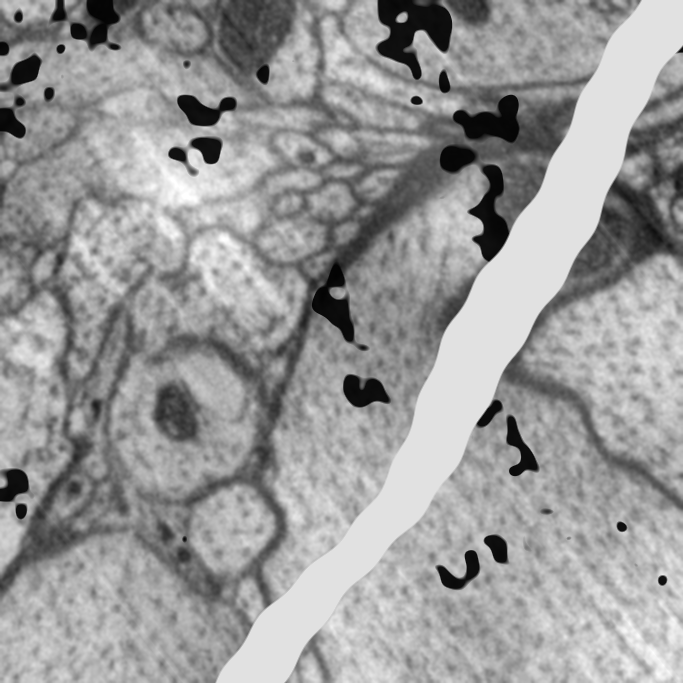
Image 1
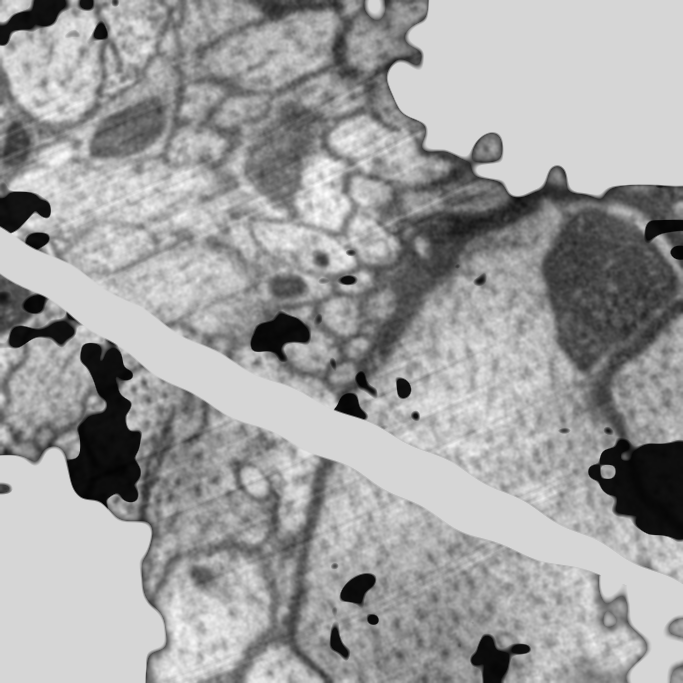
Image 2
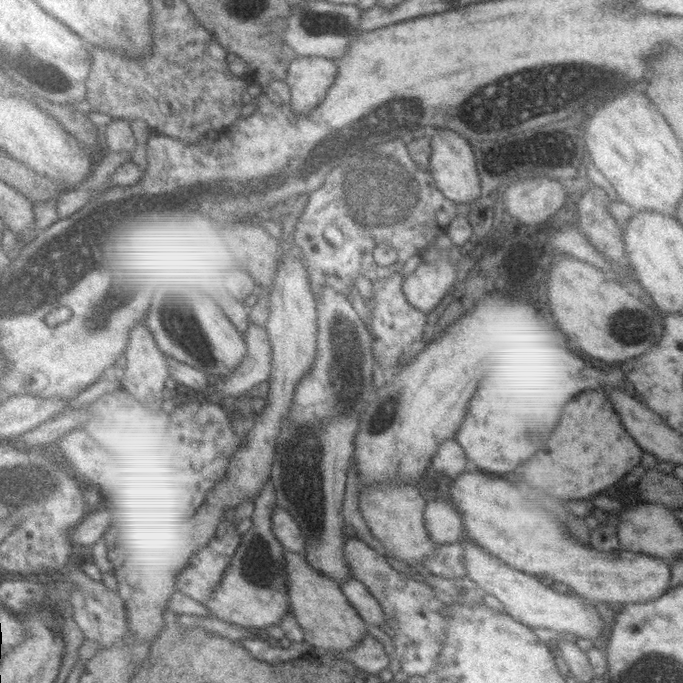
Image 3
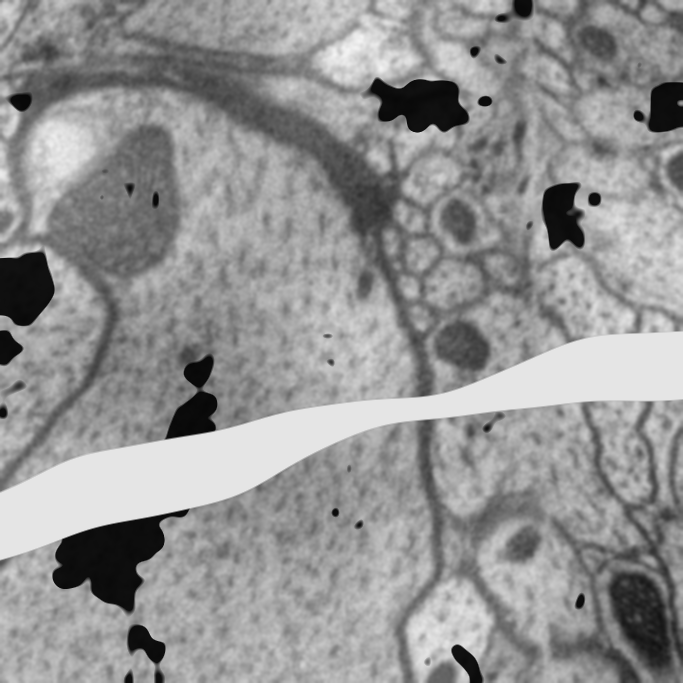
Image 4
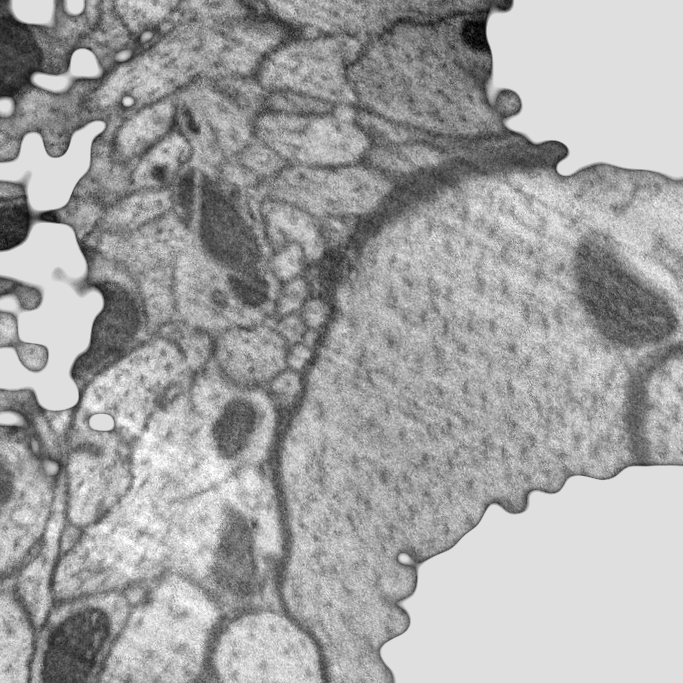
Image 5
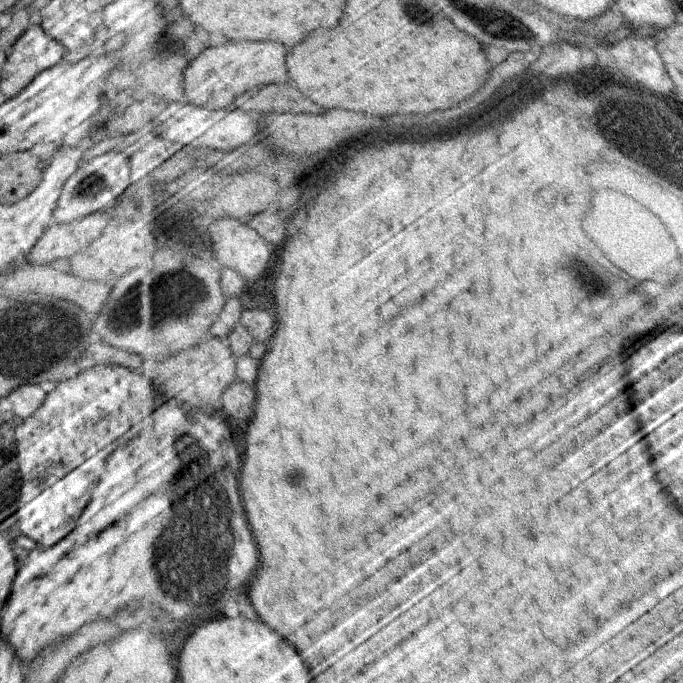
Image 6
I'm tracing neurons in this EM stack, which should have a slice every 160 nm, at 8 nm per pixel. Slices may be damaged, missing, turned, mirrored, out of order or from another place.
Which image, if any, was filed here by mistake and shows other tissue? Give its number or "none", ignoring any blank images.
3

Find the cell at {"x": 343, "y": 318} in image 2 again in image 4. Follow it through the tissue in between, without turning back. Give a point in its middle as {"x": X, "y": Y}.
{"x": 420, "y": 254}

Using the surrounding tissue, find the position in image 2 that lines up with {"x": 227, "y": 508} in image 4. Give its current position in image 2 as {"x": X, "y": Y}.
{"x": 504, "y": 572}

